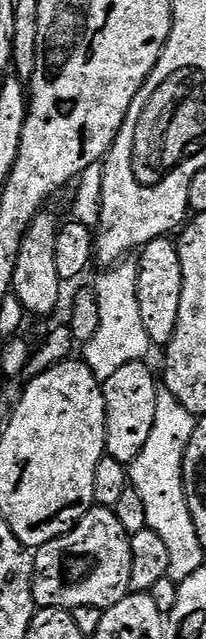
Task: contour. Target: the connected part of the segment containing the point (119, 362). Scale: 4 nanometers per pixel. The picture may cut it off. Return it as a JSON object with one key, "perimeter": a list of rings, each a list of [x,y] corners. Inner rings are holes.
{"perimeter":[[[122,260],[116,266],[100,271],[94,283],[96,298],[99,300],[99,327],[95,336],[82,345],[82,361],[91,368],[97,382],[111,378],[124,364],[144,361],[152,343],[142,323],[138,302],[138,268],[134,261]]]}

